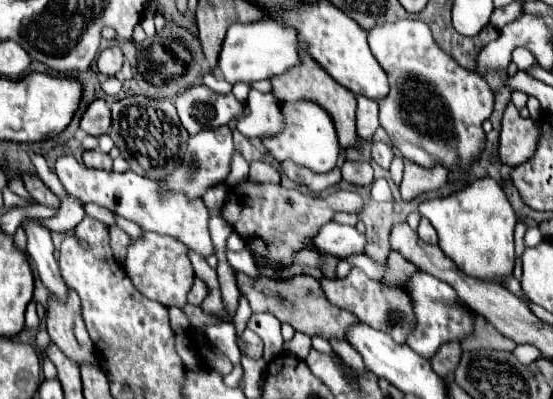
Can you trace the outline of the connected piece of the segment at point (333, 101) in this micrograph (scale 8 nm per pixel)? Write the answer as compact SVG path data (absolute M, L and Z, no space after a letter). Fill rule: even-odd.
M309 54L303 56L301 66L287 70L281 76L271 78L273 84L273 94L281 100L281 102L297 102L297 100L313 100L315 104L321 104L321 108L325 108L325 112L329 112L333 126L337 128L337 140L339 140L339 148L341 150L351 150L351 148L359 148L359 136L357 136L357 128L355 128L355 108L357 108L357 100L355 94L349 92L347 88L343 88L339 82L335 82Z

